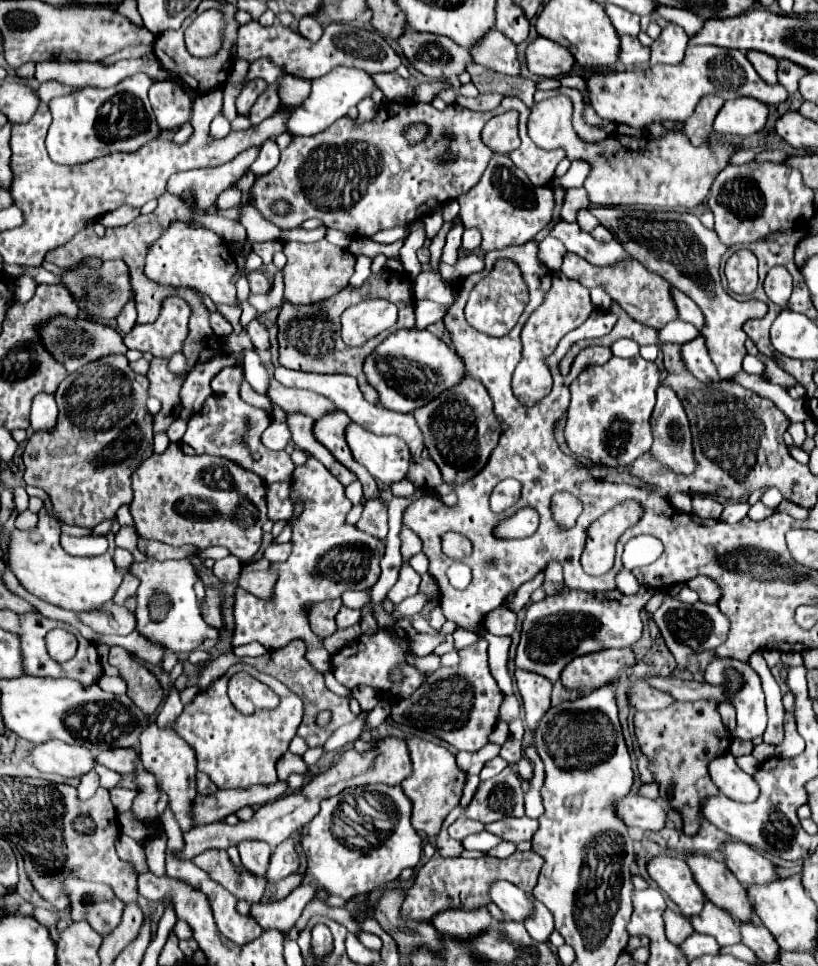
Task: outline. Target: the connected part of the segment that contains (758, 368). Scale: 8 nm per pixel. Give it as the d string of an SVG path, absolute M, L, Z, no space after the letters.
M747 354L743 358L743 370L747 374L759 374L759 376L763 376L763 364L761 364L761 360L757 356L749 356Z

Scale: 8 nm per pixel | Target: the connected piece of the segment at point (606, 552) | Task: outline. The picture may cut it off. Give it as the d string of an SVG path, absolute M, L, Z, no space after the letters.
M623 502L599 517L587 530L589 540L581 555L581 565L589 575L601 575L614 564L617 538L641 516L637 502Z

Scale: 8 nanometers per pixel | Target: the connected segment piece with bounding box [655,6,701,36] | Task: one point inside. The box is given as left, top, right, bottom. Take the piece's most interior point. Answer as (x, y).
(688, 21)

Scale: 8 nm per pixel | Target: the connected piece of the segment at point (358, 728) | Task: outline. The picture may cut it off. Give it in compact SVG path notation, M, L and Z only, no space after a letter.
M361 712L352 723L337 729L325 743L324 753L332 752L334 749L340 748L344 744L357 739L362 733L364 719L369 713Z

